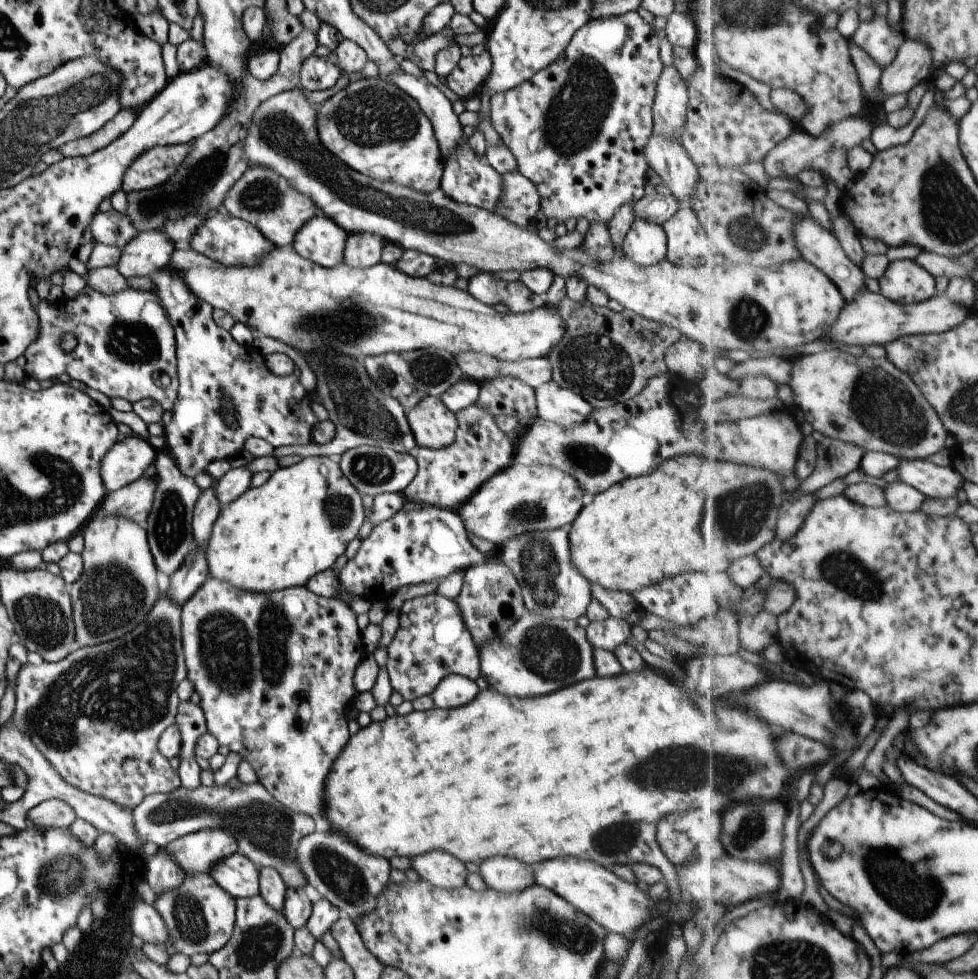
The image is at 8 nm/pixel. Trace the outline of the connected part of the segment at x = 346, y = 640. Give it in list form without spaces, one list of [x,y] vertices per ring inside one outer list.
[[[208,577],[202,586],[183,604],[181,616],[182,648],[187,668],[187,678],[194,685],[195,698],[198,701],[204,716],[206,717],[207,731],[218,740],[218,744],[228,746],[234,754],[240,754],[243,760],[254,768],[254,774],[258,782],[280,802],[294,810],[294,812],[307,814],[313,819],[324,816],[324,790],[326,790],[326,778],[332,770],[334,760],[344,750],[349,732],[349,719],[347,713],[354,705],[358,696],[358,690],[354,688],[354,673],[358,664],[367,655],[361,630],[357,626],[357,616],[350,605],[342,602],[340,598],[324,598],[310,592],[306,586],[287,588],[278,592],[257,594],[246,592],[230,586],[227,582],[220,582]]]

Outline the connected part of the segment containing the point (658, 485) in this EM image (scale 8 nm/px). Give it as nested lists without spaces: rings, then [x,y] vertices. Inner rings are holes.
[[[695,454],[676,456],[670,460],[664,460],[653,473],[646,476],[632,477],[613,484],[601,493],[595,494],[592,502],[582,506],[580,514],[574,518],[568,527],[568,538],[570,538],[570,558],[578,572],[586,578],[590,584],[598,584],[604,590],[613,590],[634,594],[636,590],[654,586],[666,578],[674,578],[686,572],[703,572],[709,577],[719,577],[732,569],[733,563],[743,559],[745,556],[752,556],[764,550],[771,542],[776,540],[778,535],[779,520],[782,506],[790,497],[782,479],[776,472],[766,468],[754,468],[754,466],[742,466],[734,462],[722,462],[722,460],[704,460]]]

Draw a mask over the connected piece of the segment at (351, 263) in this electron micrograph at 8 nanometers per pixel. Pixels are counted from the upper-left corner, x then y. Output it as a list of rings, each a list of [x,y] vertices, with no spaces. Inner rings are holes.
[[[349,234],[342,263],[352,268],[366,269],[381,262],[385,241],[378,234]]]

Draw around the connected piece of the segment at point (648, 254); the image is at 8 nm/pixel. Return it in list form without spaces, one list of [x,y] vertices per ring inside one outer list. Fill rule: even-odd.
[[[636,218],[624,237],[622,252],[638,266],[654,266],[667,259],[667,238],[658,223]]]

